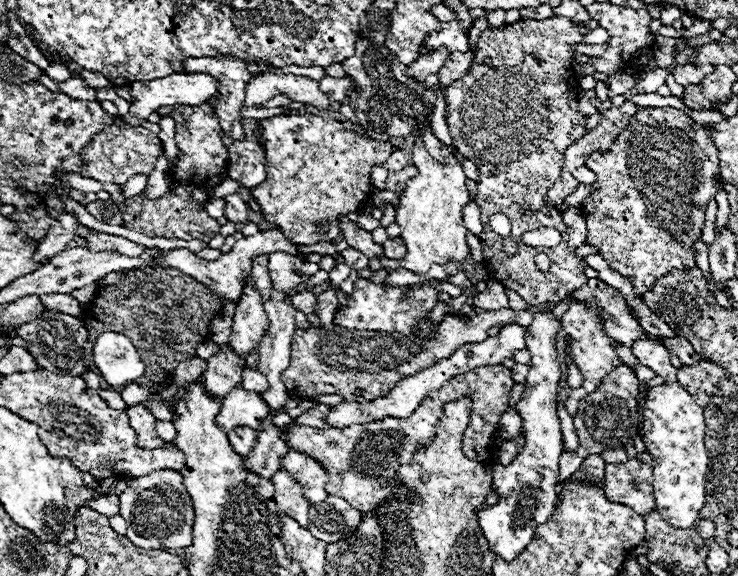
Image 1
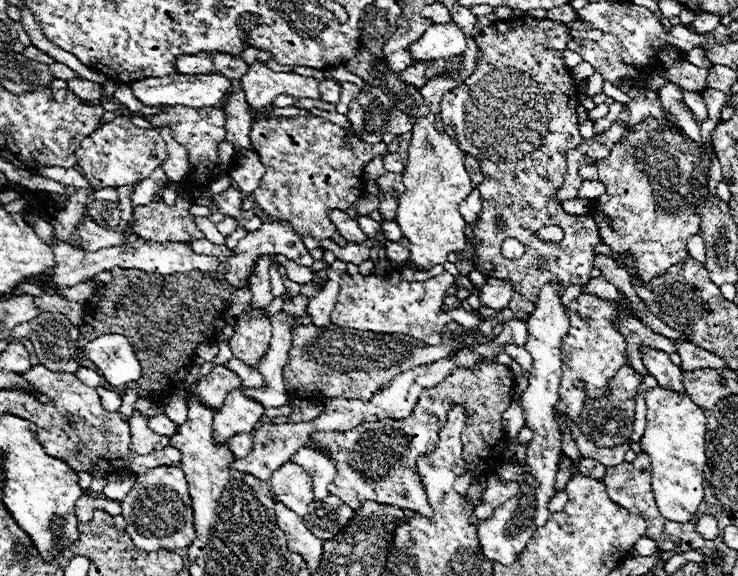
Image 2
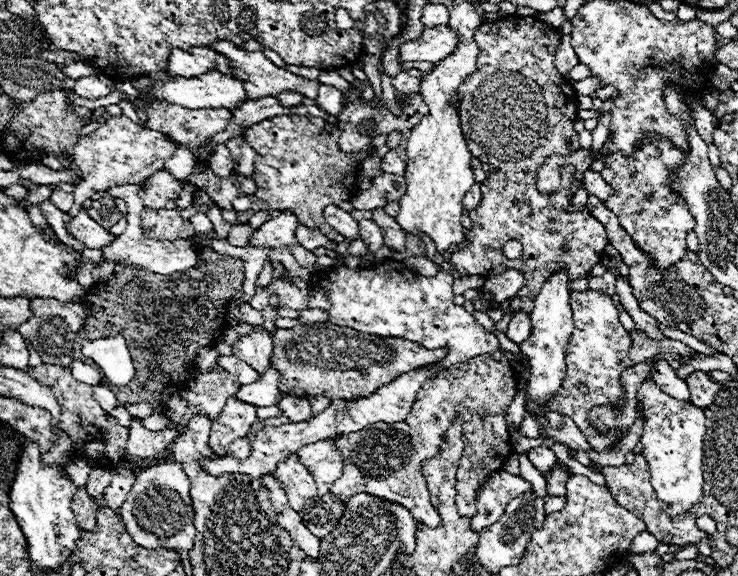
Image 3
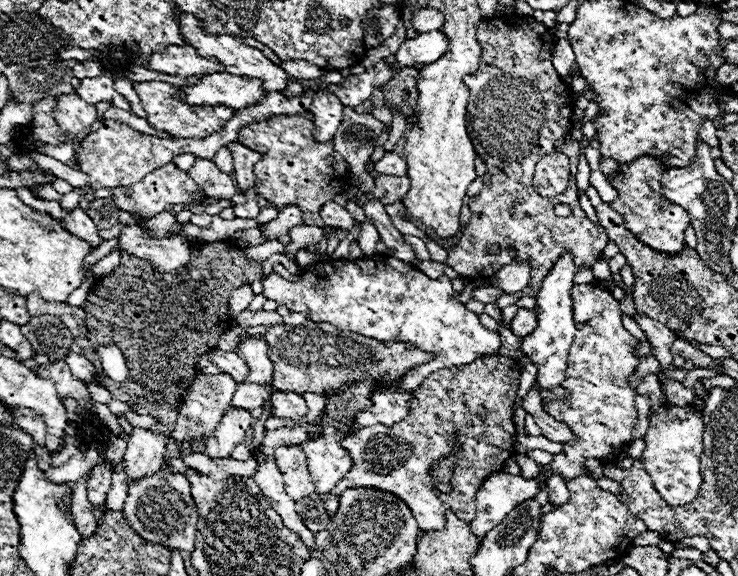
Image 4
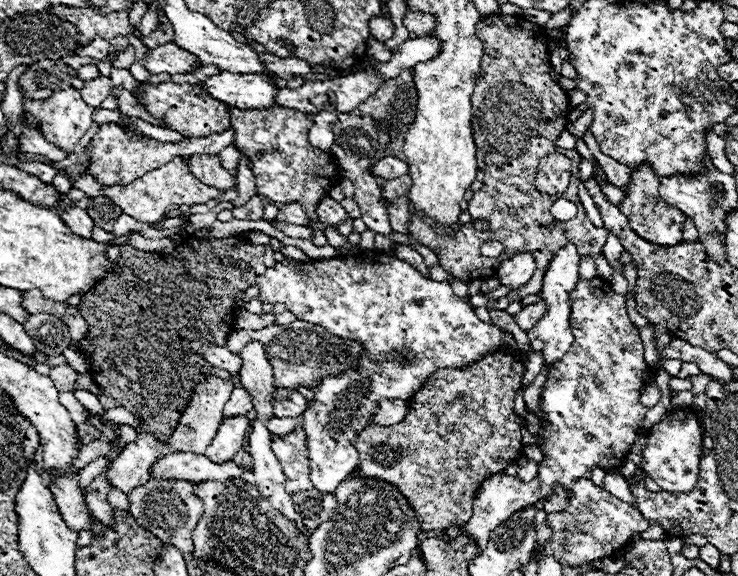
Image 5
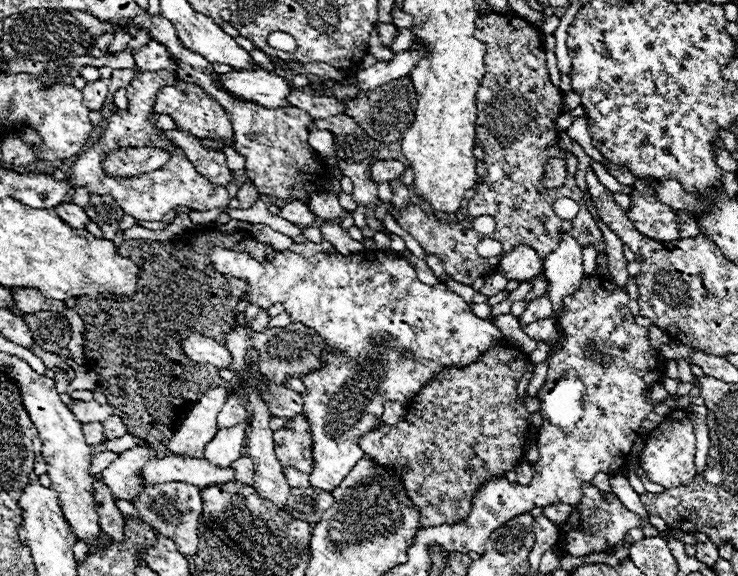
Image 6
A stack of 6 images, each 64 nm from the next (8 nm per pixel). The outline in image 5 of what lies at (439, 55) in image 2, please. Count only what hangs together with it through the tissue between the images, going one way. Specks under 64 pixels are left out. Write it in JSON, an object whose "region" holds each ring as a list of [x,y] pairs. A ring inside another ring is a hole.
{"region":[[[430,36],[406,40],[404,44],[400,44],[400,50],[392,54],[390,62],[378,62],[374,64],[374,70],[378,70],[384,76],[384,80],[392,80],[400,76],[400,72],[412,70],[416,64],[430,60],[432,56],[436,56],[438,50],[440,50],[440,42]]]}

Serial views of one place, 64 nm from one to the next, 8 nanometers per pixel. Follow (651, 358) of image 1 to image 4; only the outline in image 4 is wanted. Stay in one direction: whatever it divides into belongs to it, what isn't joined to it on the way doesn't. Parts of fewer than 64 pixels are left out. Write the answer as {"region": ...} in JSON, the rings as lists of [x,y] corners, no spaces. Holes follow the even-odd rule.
{"region":[[[674,380],[666,382],[666,396],[670,404],[676,404],[676,406],[690,406],[694,402],[694,392]]]}

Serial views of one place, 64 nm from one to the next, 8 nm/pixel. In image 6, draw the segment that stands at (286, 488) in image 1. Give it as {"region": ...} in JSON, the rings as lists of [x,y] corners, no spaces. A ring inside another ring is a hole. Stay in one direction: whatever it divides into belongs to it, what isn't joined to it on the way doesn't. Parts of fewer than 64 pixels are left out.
{"region":[[[306,414],[294,416],[288,424],[274,432],[276,456],[282,462],[290,488],[308,488],[312,474],[312,432]]]}

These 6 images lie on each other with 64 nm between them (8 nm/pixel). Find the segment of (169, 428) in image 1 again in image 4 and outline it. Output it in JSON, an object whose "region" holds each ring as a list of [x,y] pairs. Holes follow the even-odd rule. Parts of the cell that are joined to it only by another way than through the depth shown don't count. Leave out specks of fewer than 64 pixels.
{"region":[[[120,412],[120,416],[124,416],[132,426],[138,426],[138,428],[150,428],[150,426],[156,424],[154,418],[150,418],[150,416],[140,416],[140,414],[136,414],[136,412]]]}

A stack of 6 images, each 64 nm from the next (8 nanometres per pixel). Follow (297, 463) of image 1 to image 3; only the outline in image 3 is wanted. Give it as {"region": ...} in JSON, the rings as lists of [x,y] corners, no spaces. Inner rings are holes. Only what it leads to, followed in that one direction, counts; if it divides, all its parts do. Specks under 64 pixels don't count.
{"region":[[[326,438],[316,444],[302,446],[298,450],[298,456],[300,456],[300,462],[312,472],[318,486],[318,496],[328,494],[330,486],[342,476],[342,470],[344,470],[344,458],[336,448],[334,440]]]}

